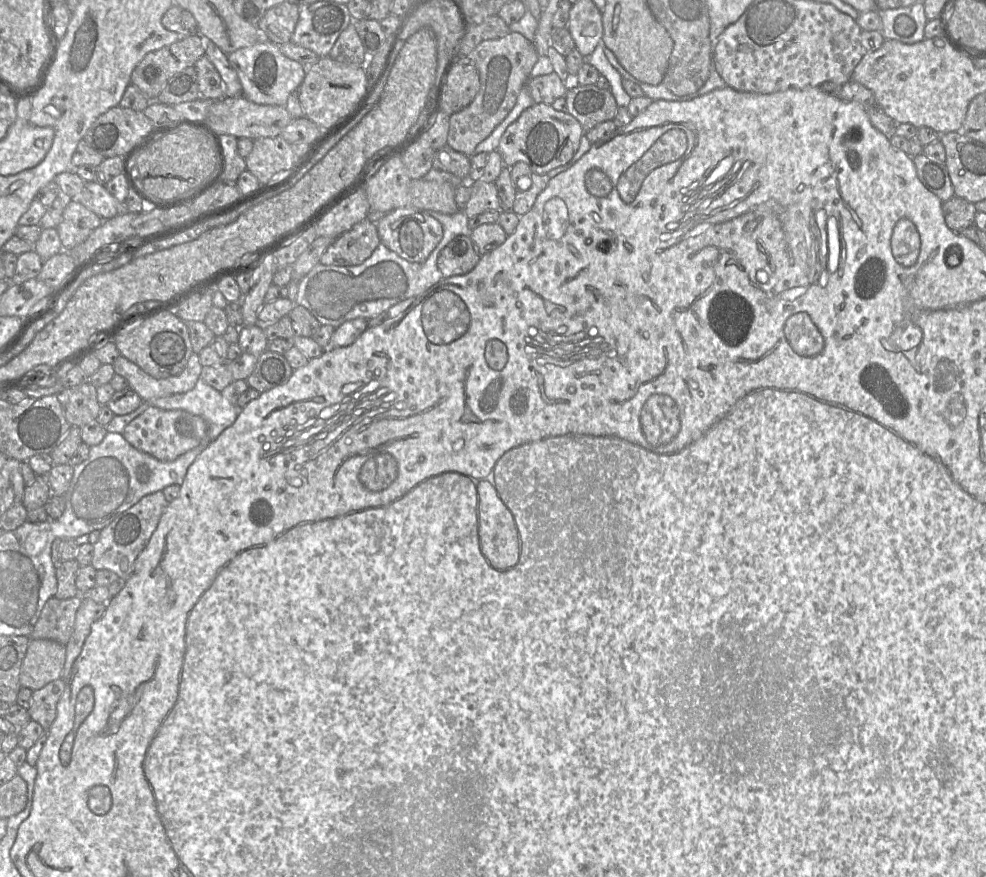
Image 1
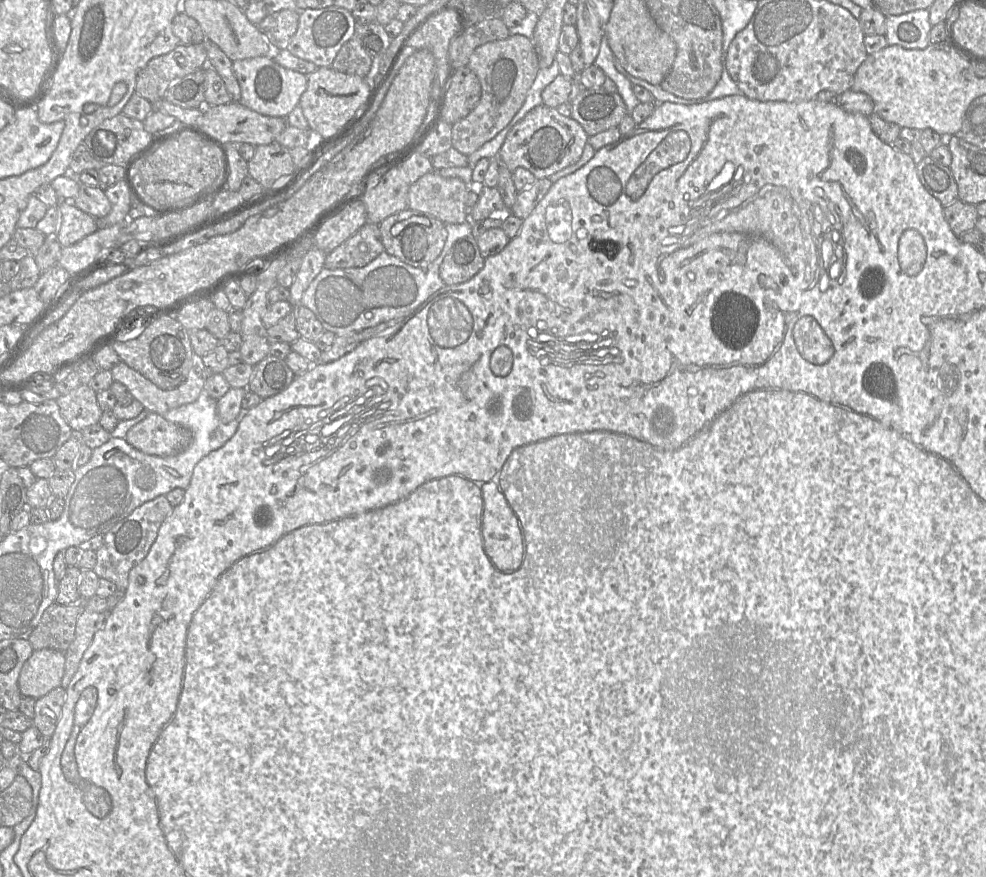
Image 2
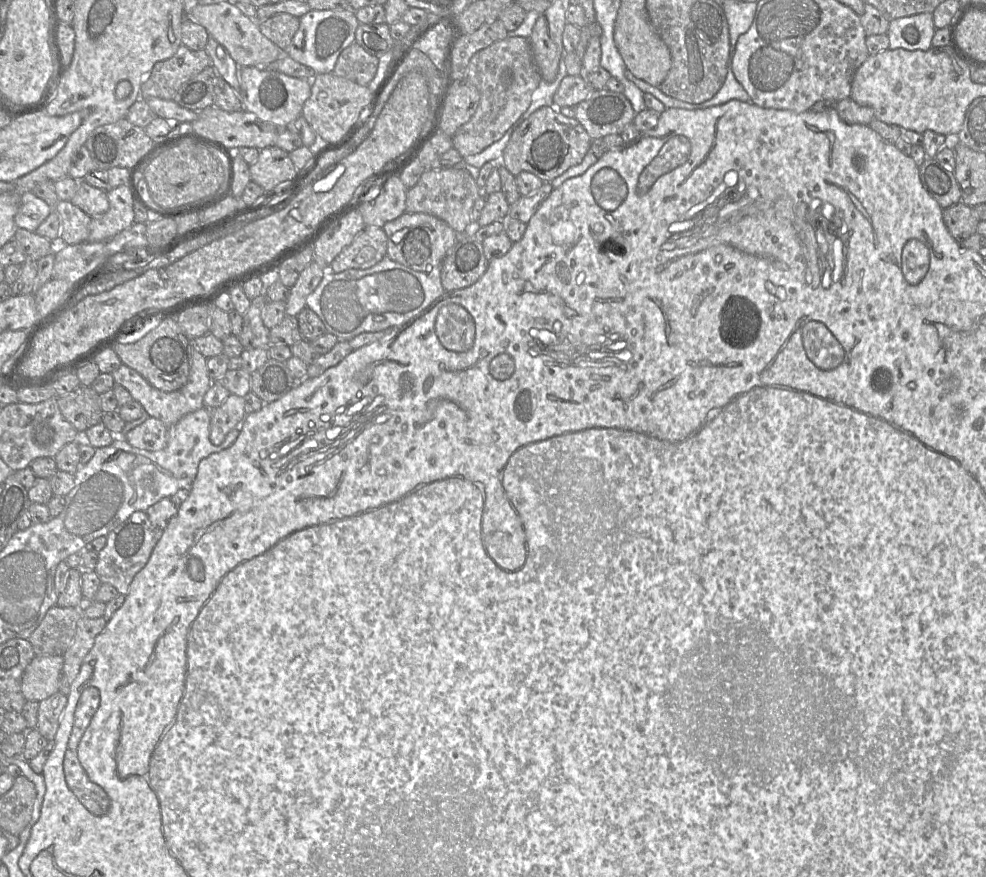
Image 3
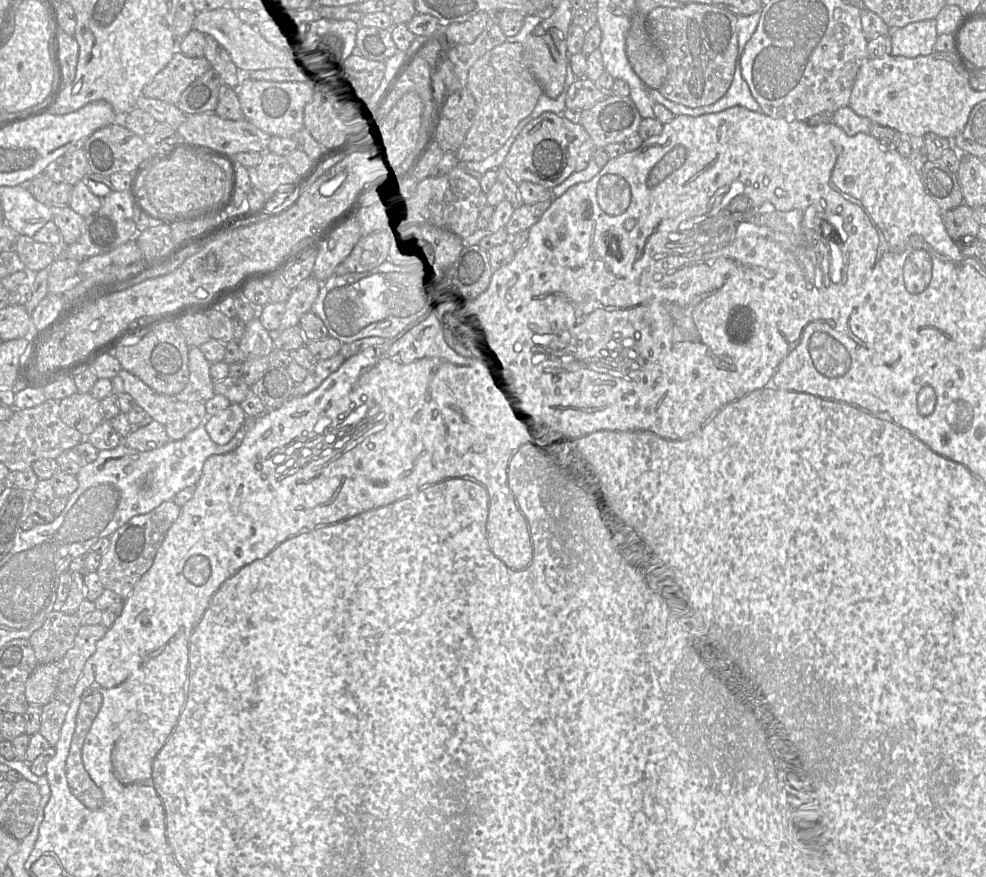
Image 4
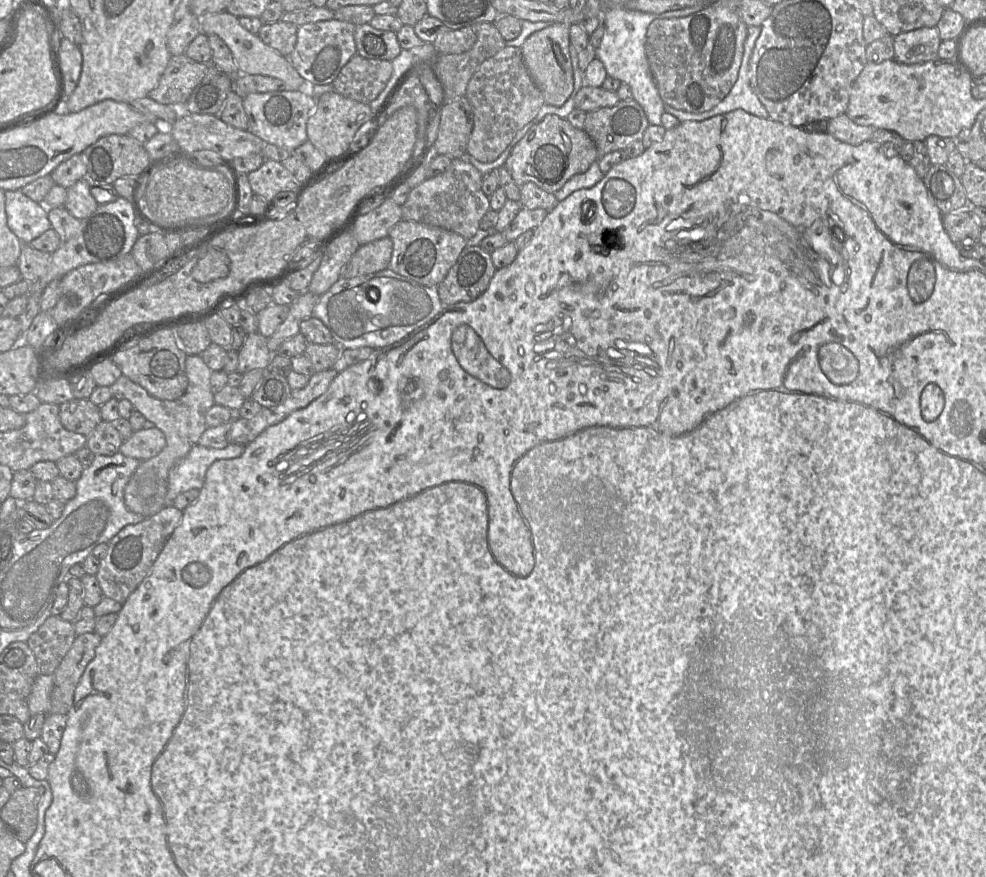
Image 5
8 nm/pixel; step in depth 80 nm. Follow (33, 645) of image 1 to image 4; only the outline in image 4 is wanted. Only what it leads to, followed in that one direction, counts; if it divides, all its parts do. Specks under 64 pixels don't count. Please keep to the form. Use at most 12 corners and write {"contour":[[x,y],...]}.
{"contour":[[59,663],[38,664],[25,685],[28,705],[54,699]]}

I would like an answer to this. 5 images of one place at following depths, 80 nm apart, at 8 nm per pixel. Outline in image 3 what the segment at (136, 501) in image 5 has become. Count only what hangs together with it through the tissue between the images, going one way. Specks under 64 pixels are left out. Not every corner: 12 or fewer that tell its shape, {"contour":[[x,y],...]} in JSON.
{"contour":[[193,346],[186,384],[158,390],[124,364],[113,371],[150,417],[166,427],[204,407],[213,383]]}

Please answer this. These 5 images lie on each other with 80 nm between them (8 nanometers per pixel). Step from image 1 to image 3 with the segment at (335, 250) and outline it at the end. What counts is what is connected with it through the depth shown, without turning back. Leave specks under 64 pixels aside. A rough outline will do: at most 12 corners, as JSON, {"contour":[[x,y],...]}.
{"contour":[[366,226],[329,271],[368,269],[387,255],[387,235]]}

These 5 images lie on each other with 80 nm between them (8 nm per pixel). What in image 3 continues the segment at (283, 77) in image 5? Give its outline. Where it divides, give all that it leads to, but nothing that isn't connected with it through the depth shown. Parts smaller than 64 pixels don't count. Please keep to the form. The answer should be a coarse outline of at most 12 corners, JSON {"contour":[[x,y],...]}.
{"contour":[[230,2],[199,3],[203,26],[240,67],[267,67],[285,52]]}

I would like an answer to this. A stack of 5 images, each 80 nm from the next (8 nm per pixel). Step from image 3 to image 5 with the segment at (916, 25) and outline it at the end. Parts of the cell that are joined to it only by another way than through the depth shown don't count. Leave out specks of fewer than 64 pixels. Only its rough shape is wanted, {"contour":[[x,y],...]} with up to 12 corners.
{"contour":[[937,27],[894,36],[894,60],[907,65],[939,58]]}

